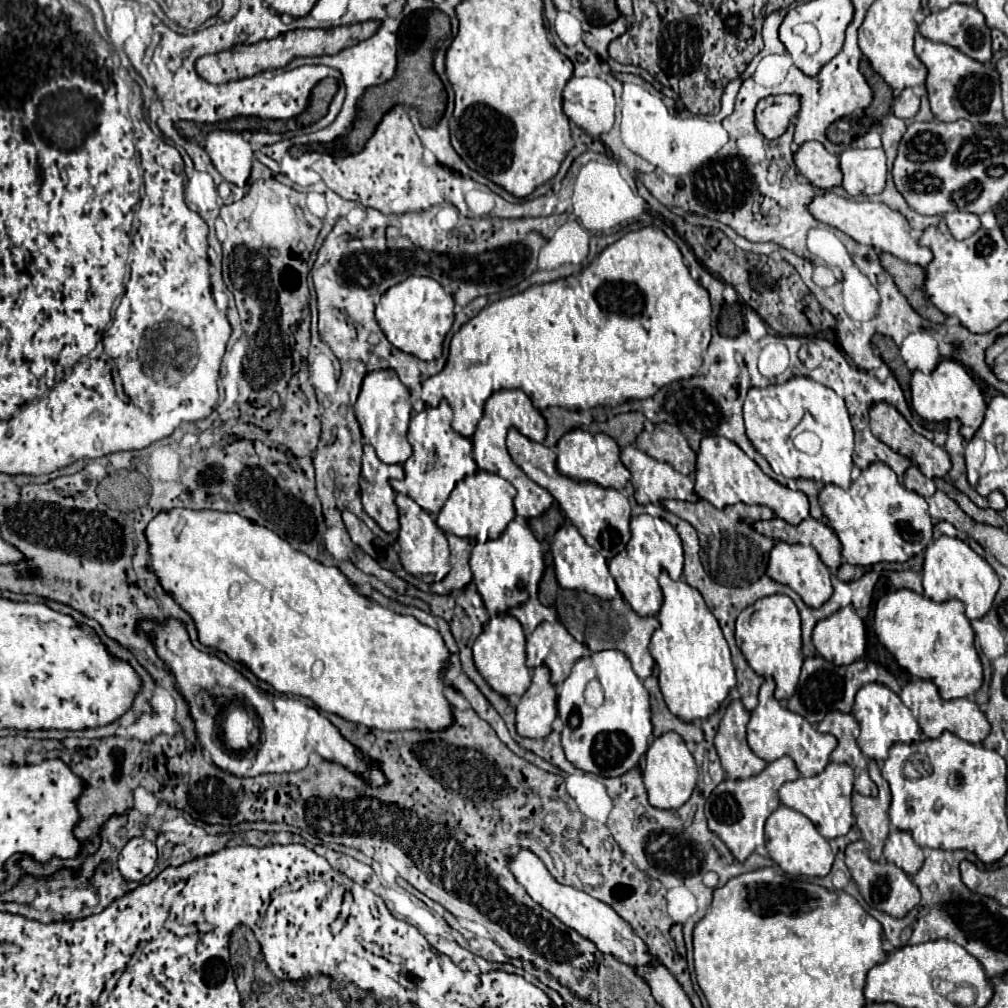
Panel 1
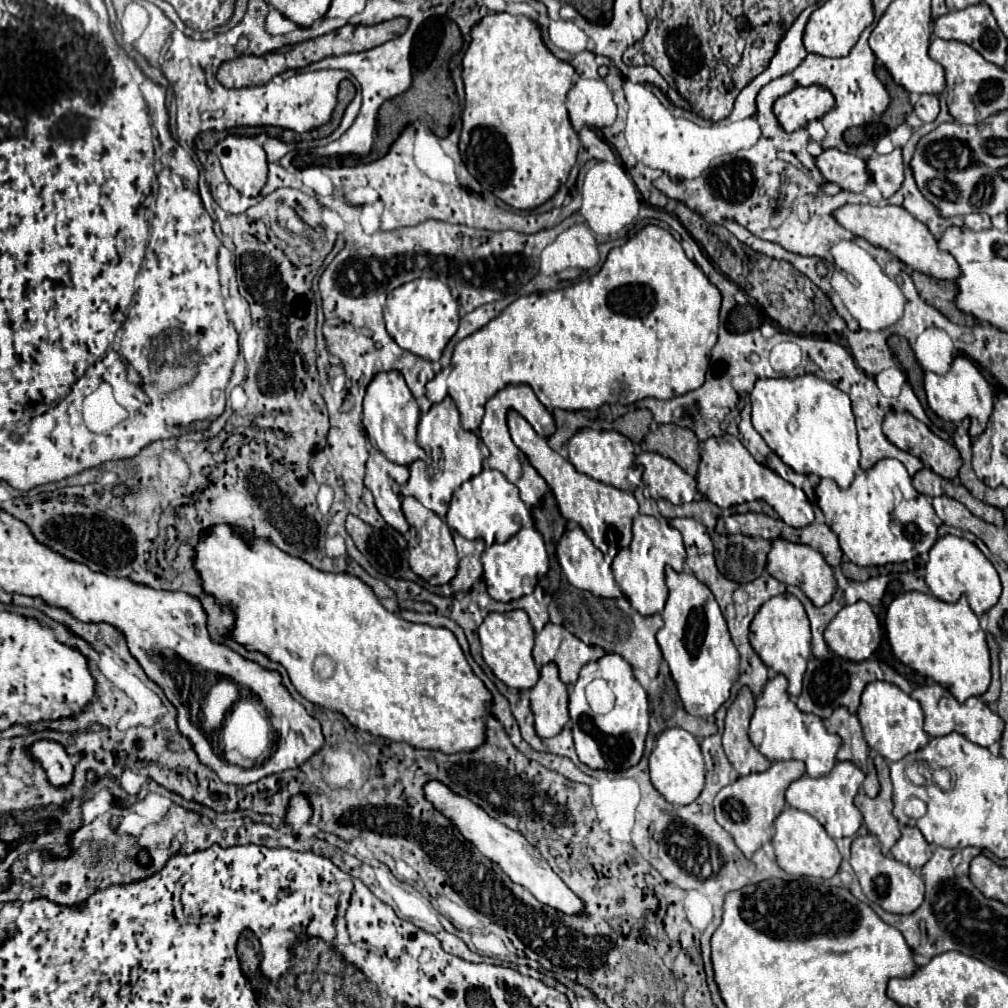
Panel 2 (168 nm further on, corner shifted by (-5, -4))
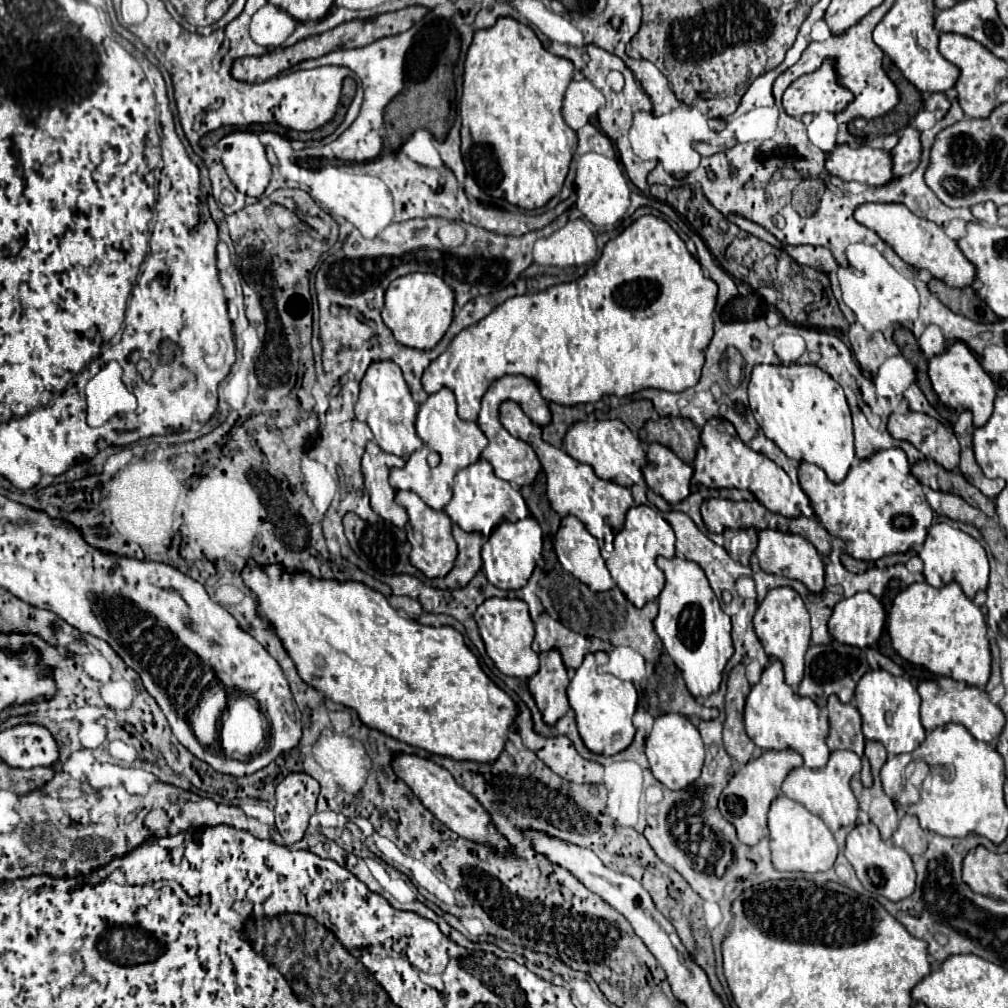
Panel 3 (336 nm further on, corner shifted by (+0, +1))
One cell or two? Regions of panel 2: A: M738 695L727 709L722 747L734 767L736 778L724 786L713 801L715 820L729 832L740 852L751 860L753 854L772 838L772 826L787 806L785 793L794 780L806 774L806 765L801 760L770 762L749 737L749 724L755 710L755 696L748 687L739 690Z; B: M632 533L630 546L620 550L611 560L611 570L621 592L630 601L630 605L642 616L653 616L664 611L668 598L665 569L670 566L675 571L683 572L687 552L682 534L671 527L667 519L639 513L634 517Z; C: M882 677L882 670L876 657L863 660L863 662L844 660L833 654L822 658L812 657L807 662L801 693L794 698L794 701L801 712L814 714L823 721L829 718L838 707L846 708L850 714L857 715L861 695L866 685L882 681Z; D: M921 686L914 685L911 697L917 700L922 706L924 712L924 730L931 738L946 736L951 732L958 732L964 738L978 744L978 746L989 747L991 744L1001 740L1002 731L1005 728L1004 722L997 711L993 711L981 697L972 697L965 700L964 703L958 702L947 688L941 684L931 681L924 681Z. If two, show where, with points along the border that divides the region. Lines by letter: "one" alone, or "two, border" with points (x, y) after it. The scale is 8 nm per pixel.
A: two, border (771, 762), (764, 771), (736, 776)
B: one
C: one
D: one

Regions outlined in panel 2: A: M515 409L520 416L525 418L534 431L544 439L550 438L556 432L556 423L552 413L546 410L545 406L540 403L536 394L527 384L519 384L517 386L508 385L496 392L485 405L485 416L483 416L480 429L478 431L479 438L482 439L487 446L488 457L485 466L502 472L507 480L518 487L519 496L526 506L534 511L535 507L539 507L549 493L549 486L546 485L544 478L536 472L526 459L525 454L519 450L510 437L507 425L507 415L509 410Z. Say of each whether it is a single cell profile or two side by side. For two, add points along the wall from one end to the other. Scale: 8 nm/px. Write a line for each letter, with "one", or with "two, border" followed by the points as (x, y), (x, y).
A: one

